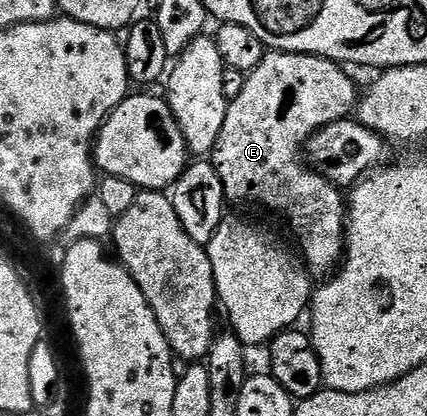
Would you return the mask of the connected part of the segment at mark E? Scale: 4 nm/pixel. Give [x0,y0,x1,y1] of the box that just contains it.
[212,50,360,280]

